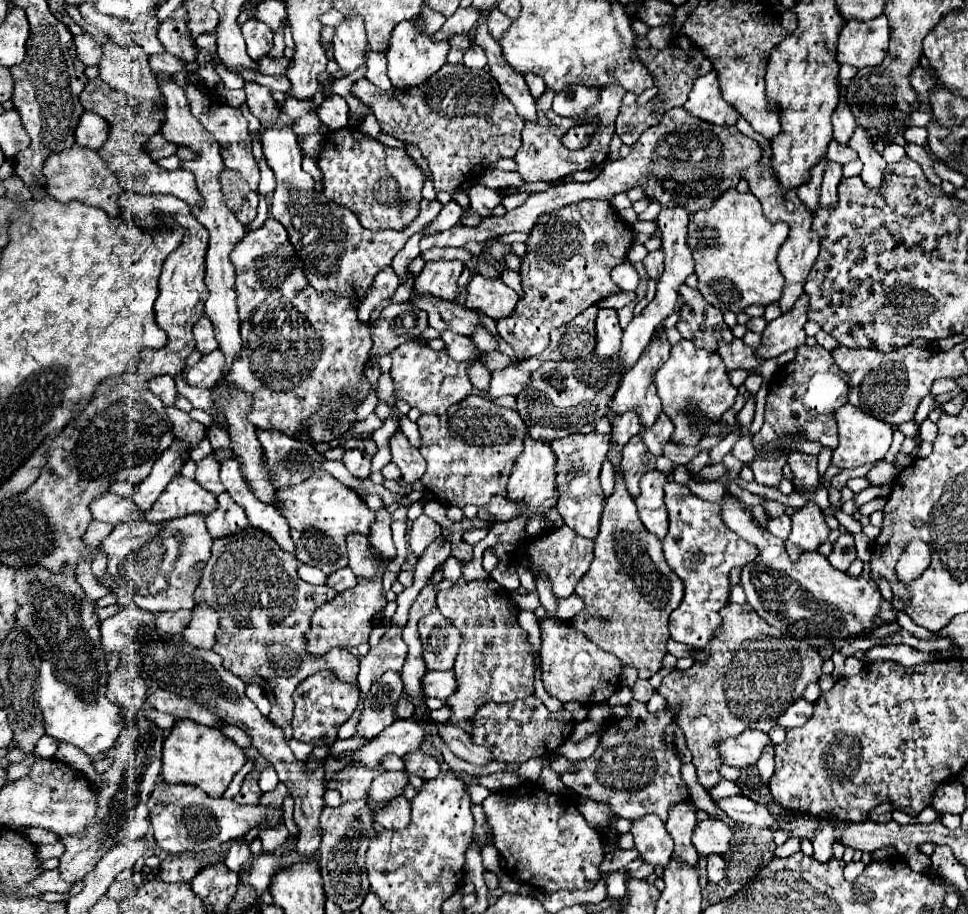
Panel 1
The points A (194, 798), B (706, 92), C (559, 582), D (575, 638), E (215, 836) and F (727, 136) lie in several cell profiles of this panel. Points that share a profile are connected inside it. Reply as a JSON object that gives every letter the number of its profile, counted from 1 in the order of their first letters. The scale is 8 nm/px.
{"A":1,"B":2,"C":3,"D":4,"E":1,"F":5}

